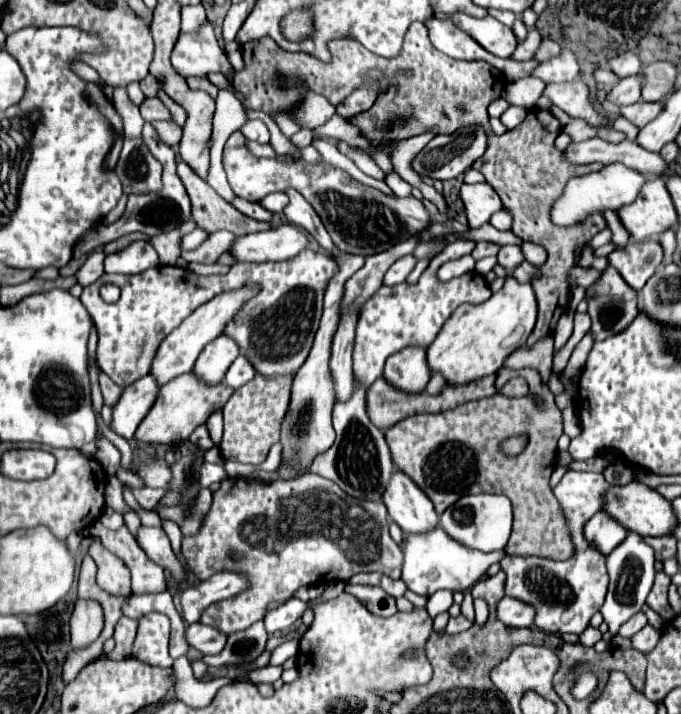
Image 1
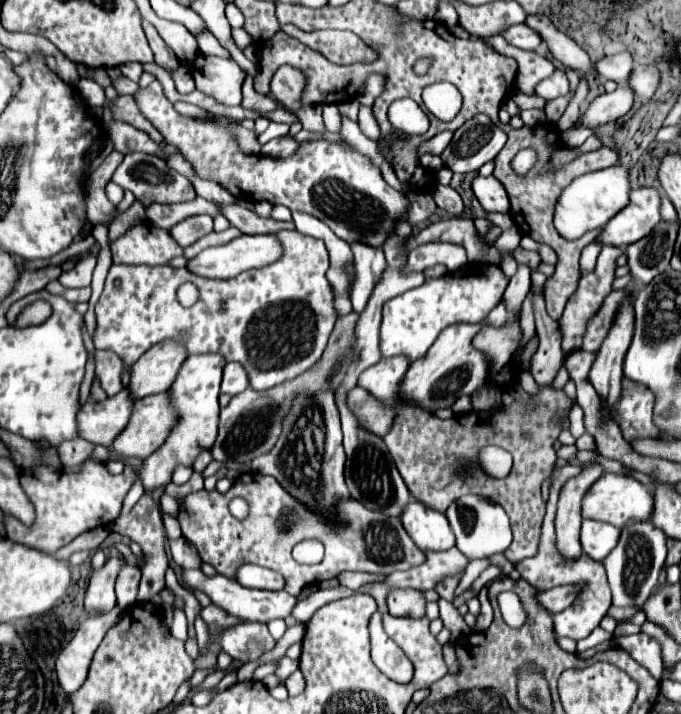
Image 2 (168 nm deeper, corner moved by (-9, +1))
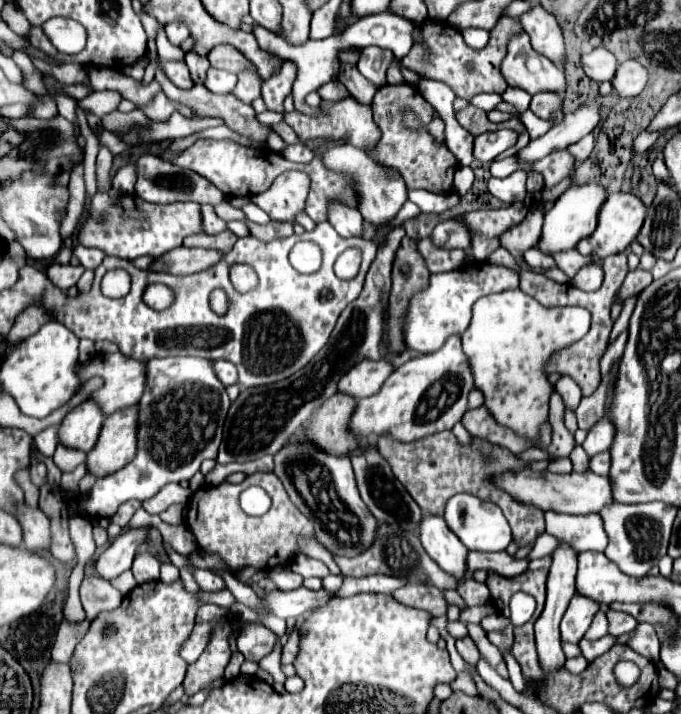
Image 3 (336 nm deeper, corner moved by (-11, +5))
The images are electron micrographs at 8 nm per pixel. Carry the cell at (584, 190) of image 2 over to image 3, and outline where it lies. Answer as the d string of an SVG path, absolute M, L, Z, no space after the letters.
M585 183L585 185L569 187L555 201L553 209L549 209L545 213L543 233L541 233L541 239L539 239L537 247L547 255L557 253L557 251L573 249L581 239L585 239L587 235L591 235L595 231L597 219L599 219L599 211L601 211L605 201L607 201L607 187L603 187L601 183Z

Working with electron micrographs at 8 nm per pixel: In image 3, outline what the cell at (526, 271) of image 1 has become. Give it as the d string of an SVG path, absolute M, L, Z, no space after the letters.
M561 375L561 379L555 385L555 391L563 397L565 407L571 407L571 409L575 409L579 405L581 397L583 397L581 395L581 387L569 375Z

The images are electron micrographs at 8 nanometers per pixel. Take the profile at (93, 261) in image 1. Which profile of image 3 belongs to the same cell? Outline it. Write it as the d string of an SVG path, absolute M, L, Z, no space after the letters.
M51 265L47 269L47 277L55 287L67 291L69 287L77 285L83 271L85 271L83 265Z

